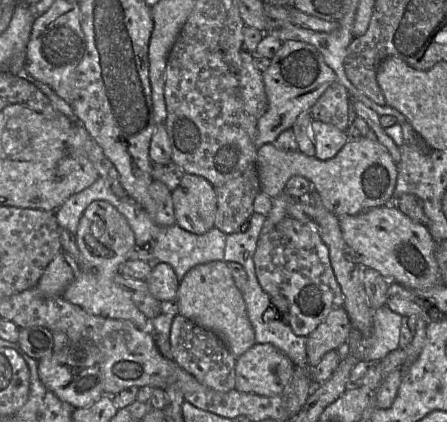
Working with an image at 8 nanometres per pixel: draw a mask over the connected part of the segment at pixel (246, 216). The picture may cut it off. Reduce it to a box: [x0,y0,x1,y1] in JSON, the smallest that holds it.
[214,163,260,235]

